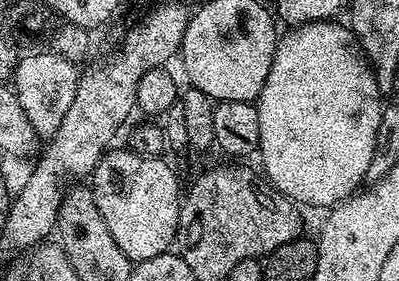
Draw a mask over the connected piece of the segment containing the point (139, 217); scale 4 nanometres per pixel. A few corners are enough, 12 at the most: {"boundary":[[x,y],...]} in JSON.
{"boundary":[[103,152],[96,207],[130,262],[171,252],[180,189],[162,157]]}

